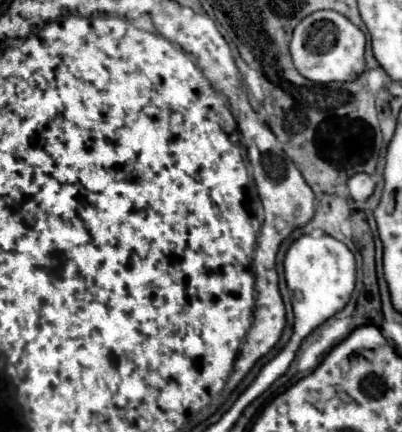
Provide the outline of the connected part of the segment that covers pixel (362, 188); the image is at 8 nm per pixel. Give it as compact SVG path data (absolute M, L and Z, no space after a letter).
M356 173L348 181L348 189L350 189L350 197L354 201L366 201L372 195L372 191L374 191L374 181L366 173Z

